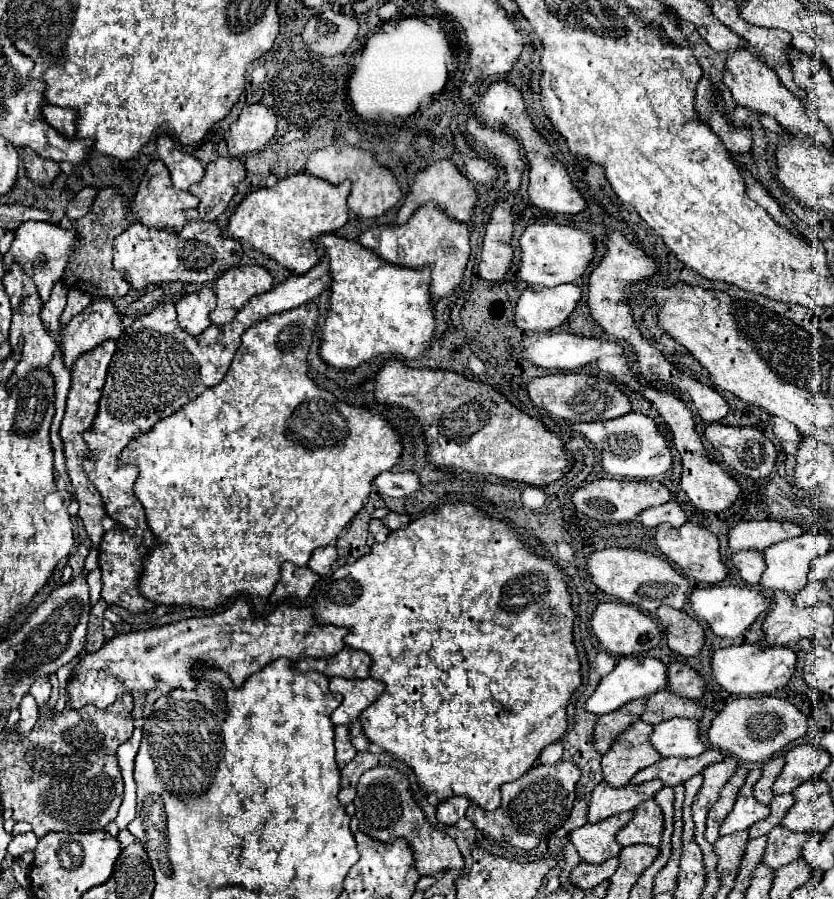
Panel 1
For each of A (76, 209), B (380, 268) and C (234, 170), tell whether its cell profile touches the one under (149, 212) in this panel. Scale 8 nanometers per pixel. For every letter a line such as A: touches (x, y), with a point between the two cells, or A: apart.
A: apart
B: apart
C: touches (196, 196)

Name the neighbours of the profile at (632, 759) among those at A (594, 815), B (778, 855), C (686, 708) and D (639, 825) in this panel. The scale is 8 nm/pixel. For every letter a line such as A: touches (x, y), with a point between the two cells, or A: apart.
A: touches (615, 787)
B: apart
C: touches (646, 722)
D: apart

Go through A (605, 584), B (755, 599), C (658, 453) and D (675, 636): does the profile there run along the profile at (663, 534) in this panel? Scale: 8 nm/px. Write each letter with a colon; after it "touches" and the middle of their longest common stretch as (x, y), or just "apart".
A: touches (675, 568)
B: touches (711, 584)
C: apart
D: apart

